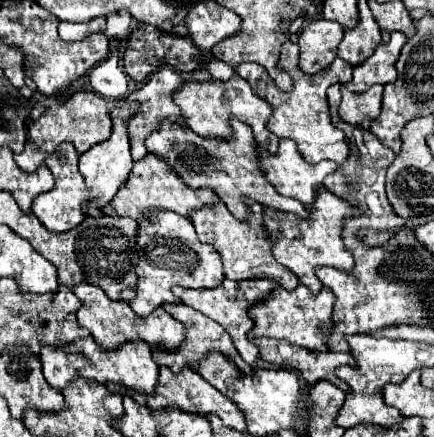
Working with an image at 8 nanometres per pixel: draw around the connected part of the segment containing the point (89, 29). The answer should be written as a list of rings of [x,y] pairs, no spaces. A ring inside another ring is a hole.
[[[103,16],[86,23],[60,21],[58,34],[65,41],[80,41],[87,36],[91,36],[91,34],[105,32],[105,26],[107,26],[107,20]]]

